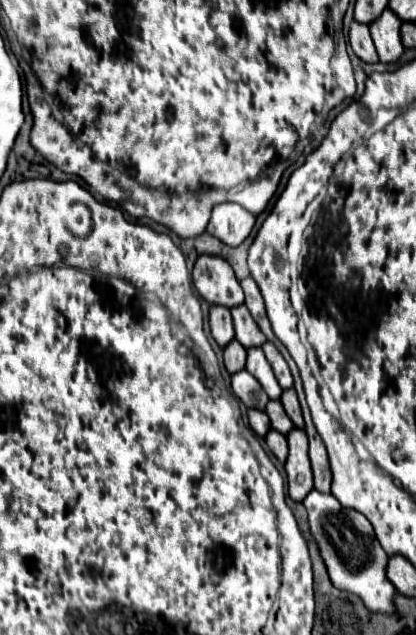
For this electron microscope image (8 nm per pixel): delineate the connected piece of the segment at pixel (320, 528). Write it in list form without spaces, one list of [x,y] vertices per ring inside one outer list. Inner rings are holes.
[[[312,490],[304,498],[304,507],[308,510],[310,530],[320,548],[320,556],[326,564],[330,582],[338,590],[356,594],[364,602],[364,606],[374,614],[396,614],[394,596],[398,592],[386,578],[388,554],[374,538],[370,520],[364,514],[342,506],[332,494],[320,494],[318,490]]]

